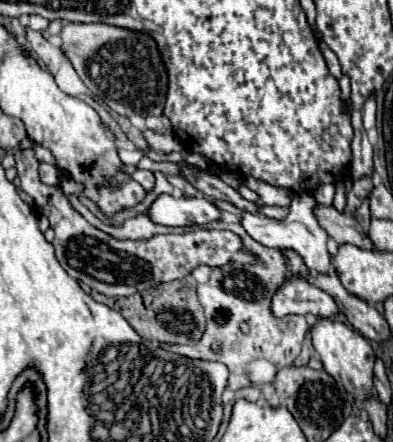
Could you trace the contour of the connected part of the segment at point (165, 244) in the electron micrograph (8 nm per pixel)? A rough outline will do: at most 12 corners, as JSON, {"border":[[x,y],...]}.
{"border":[[17,150],[21,190],[55,230],[63,270],[105,296],[131,296],[221,268],[243,240],[227,230],[117,240]]}

